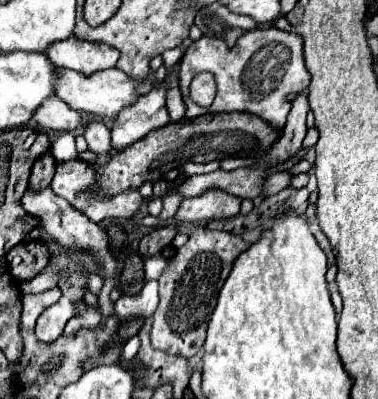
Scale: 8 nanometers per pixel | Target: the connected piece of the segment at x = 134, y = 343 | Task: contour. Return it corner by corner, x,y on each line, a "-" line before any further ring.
134,336
132,338
130,338
123,346
121,357
125,361
132,360
135,357
135,355
137,354
140,345
141,345
141,343
140,343
140,339
138,336

